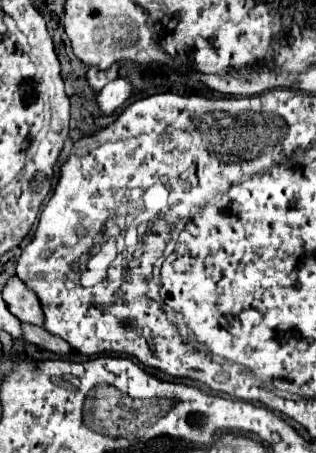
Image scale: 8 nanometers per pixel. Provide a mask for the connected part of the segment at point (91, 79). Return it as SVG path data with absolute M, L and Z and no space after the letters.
M94 66L86 72L86 78L88 78L88 84L92 86L94 92L100 92L108 82L116 80L118 78L118 66L112 66L112 70L96 70Z

